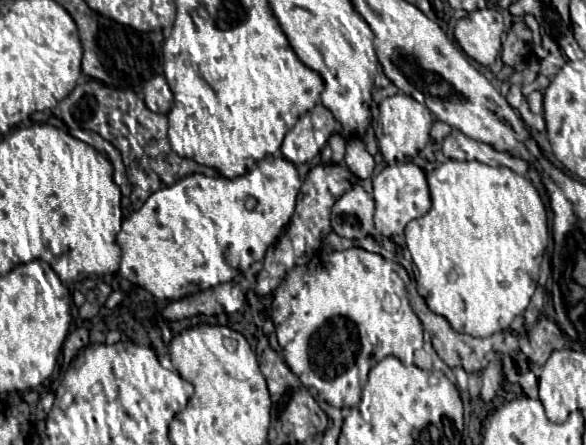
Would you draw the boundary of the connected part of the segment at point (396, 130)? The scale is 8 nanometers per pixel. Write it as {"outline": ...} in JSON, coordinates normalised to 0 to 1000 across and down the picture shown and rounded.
{"outline":[[[676,209],[669,218],[659,218],[645,245],[648,258],[642,281],[642,312],[659,362],[679,362],[679,353],[706,353],[732,321],[734,285],[741,276],[741,263],[727,236],[706,227],[689,209]]]}

